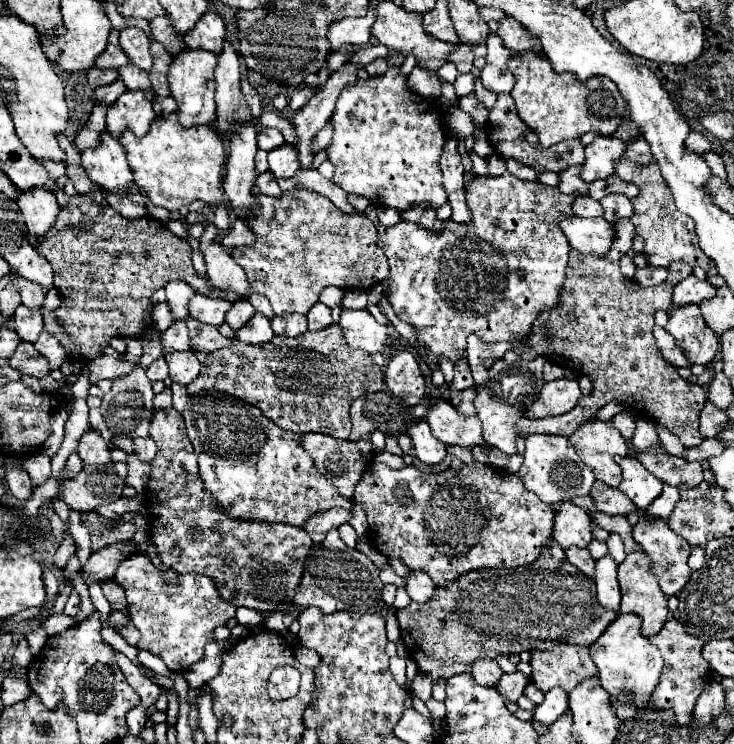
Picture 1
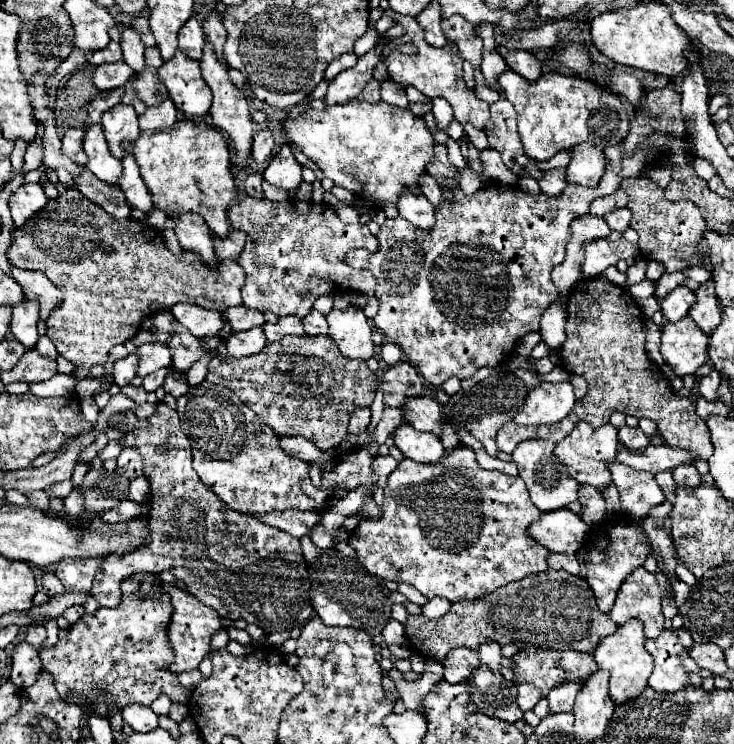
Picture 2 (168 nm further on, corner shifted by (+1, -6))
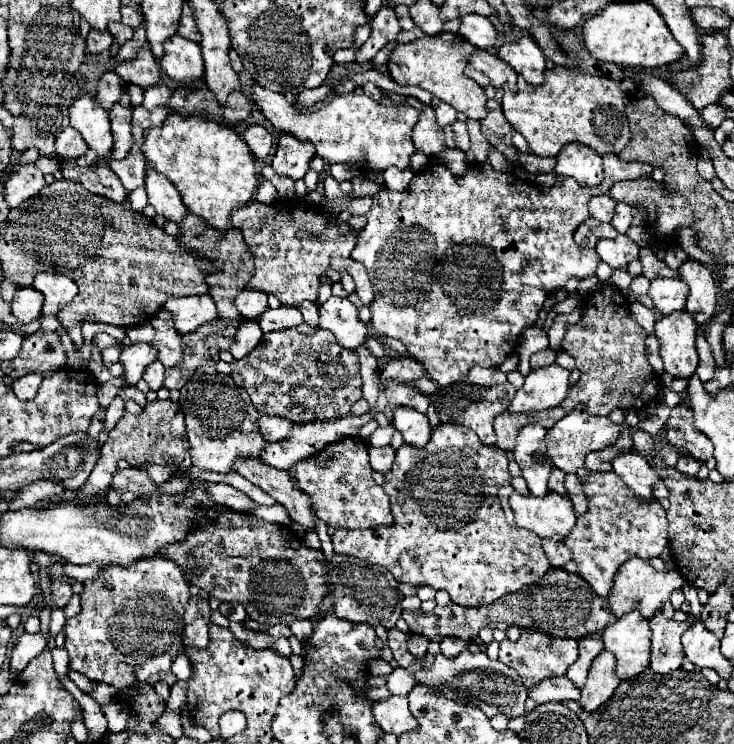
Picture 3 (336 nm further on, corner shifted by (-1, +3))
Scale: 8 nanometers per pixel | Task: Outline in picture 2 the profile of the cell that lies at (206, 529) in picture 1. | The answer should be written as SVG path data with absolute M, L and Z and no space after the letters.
M159 402L155 412L139 420L137 426L127 432L123 438L119 438L121 448L137 448L143 458L143 474L149 478L151 484L151 496L149 496L149 546L145 550L137 550L137 554L125 554L125 556L107 556L103 564L97 568L91 596L99 602L99 606L113 608L121 600L121 578L127 578L129 574L137 574L141 570L151 574L161 574L163 570L171 572L177 580L185 584L189 594L193 594L203 604L217 610L221 618L237 620L239 616L249 622L257 624L267 634L271 632L283 632L291 628L301 628L305 622L313 616L313 606L309 600L309 574L307 574L307 562L301 552L301 544L297 538L261 524L257 518L247 514L237 514L235 510L229 510L225 502L221 502L195 474L193 462L191 462L191 446L185 438L179 416L173 408L169 408L165 402Z

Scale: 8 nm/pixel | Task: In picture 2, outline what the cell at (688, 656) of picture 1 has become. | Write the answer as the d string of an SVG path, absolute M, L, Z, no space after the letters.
M663 630L655 640L645 642L645 650L653 656L655 668L649 686L657 692L677 692L687 684L701 686L699 666L689 658L693 638L689 630Z

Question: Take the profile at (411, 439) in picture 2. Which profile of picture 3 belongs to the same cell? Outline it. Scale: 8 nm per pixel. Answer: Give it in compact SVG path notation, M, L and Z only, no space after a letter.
M411 407L395 409L393 425L403 435L405 443L415 445L415 447L427 445L427 441L431 439L431 433L433 433L433 427L429 425L427 415L419 413L419 411L411 409Z

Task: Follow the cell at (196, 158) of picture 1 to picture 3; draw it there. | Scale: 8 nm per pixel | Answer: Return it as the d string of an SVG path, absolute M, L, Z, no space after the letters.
M169 113L161 127L145 129L143 137L141 149L147 163L175 185L187 209L219 231L227 231L231 211L249 203L257 189L255 159L247 143L223 123L203 121L203 117L179 117L179 113Z

